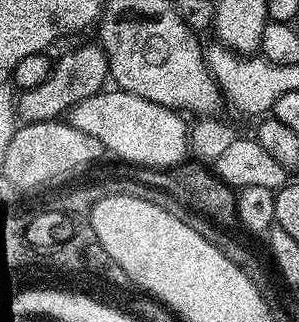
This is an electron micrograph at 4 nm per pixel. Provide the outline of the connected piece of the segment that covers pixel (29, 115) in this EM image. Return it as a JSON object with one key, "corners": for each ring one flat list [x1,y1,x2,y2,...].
{"corners":[[100,43,81,44,55,60,49,69,48,78,39,82,39,86,24,89,16,97,16,119,26,124,61,120,76,104,83,102,83,98,91,98,96,92,102,91,109,79,107,54,101,48]]}

